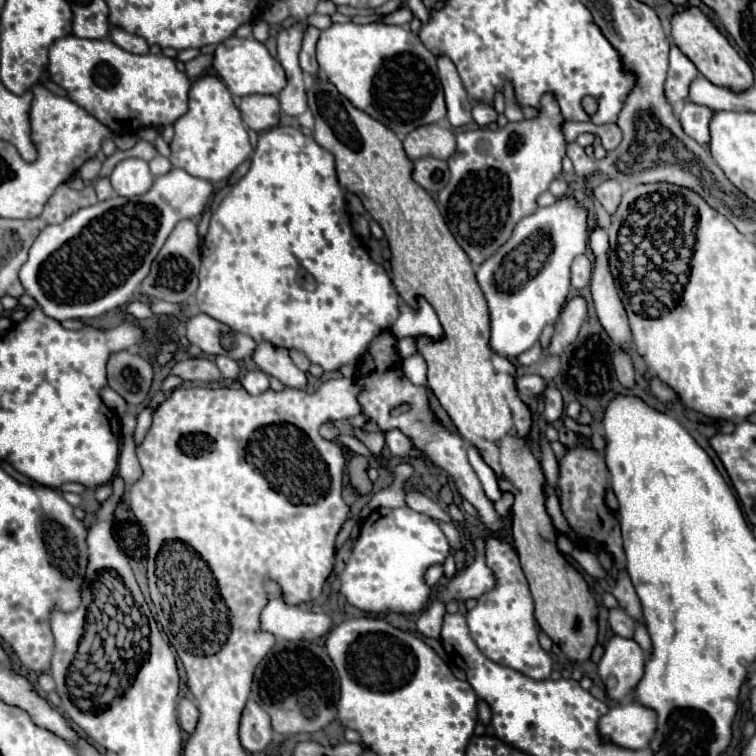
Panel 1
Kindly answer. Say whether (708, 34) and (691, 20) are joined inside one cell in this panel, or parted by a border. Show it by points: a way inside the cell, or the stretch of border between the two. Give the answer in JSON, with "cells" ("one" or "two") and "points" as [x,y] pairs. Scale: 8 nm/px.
{"cells":"one","points":[[705,35]]}

